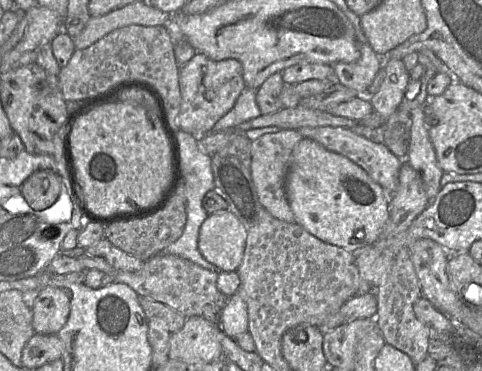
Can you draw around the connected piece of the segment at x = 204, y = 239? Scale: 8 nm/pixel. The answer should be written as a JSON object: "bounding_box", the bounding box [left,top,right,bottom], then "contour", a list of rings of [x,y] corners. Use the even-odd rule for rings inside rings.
{"bounding_box":[198,210,247,272],"contour":[[[229,210],[210,214],[202,223],[198,250],[202,257],[224,272],[237,271],[242,263],[247,233]]]}

